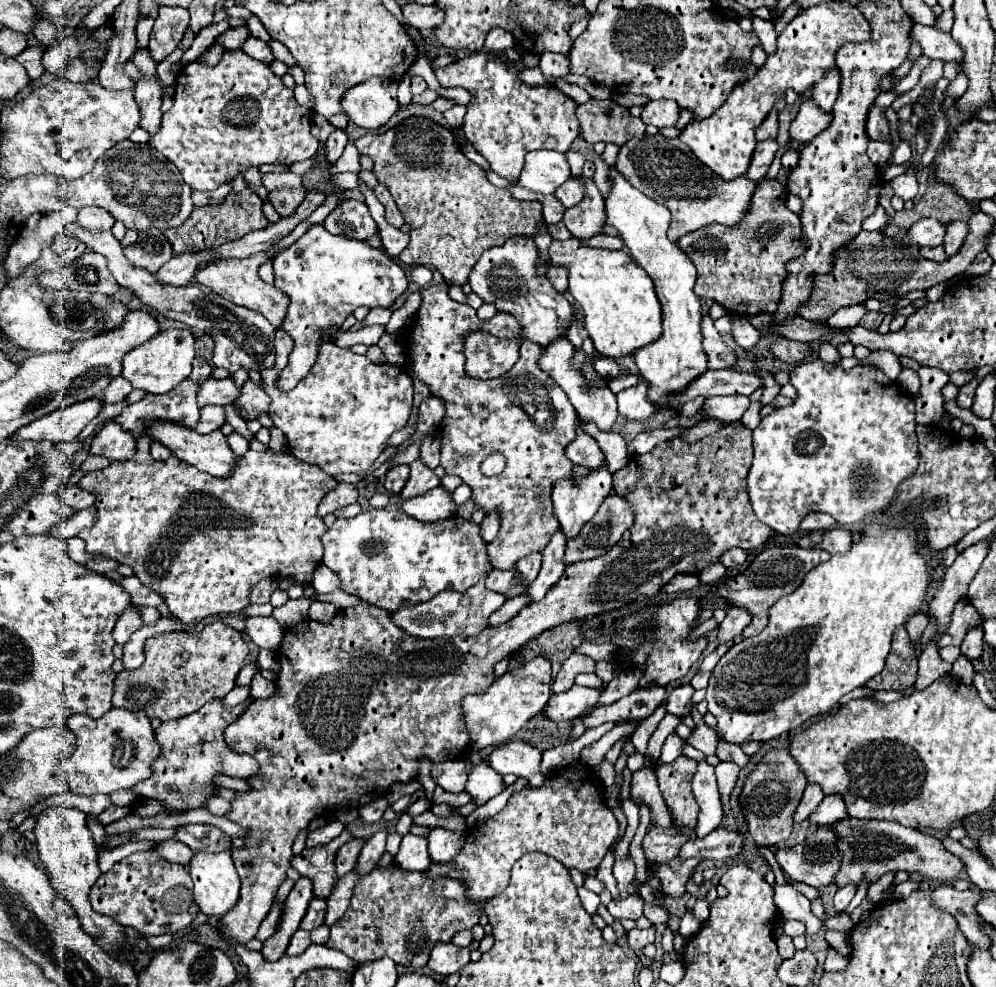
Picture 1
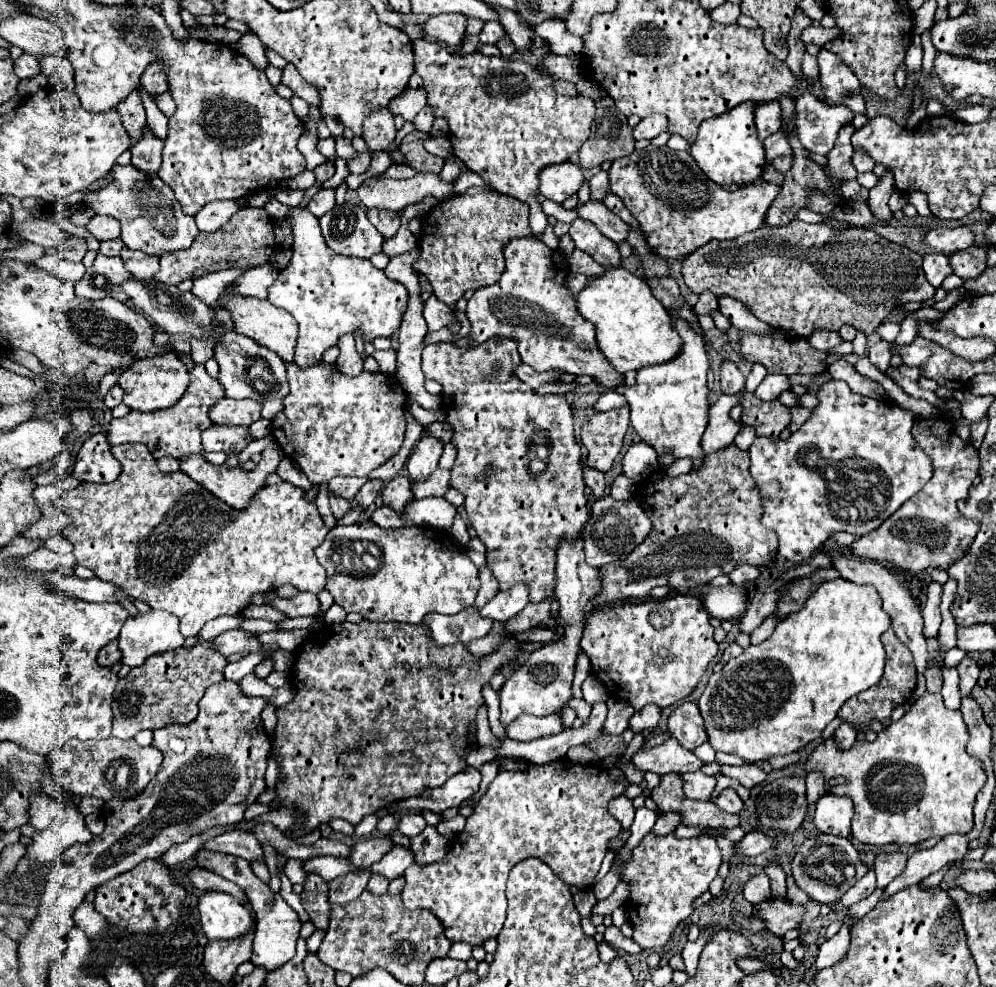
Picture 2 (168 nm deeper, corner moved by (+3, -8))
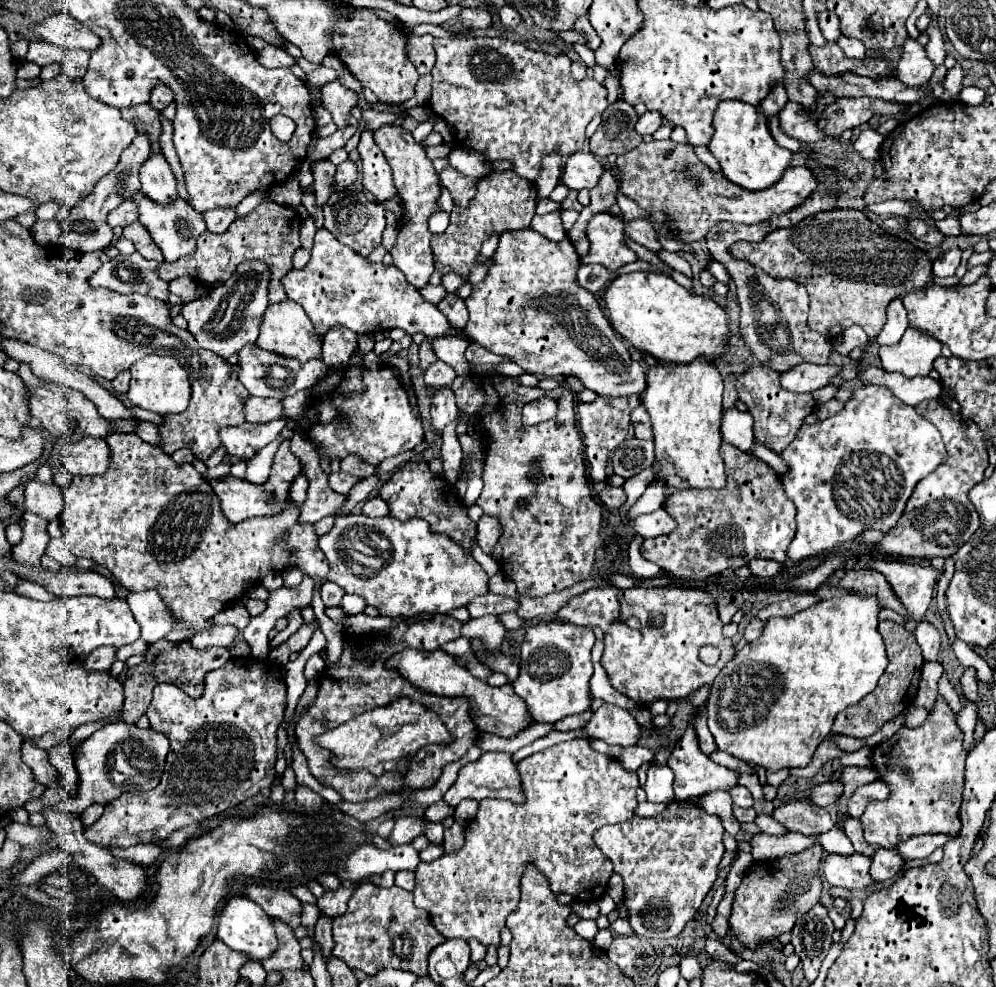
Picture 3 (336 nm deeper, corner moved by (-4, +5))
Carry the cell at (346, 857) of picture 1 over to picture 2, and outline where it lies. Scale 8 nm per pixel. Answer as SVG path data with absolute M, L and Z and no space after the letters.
M370 837L364 841L358 841L352 851L348 861L354 867L370 867L376 861L382 859L382 855L392 847L392 841L388 837Z

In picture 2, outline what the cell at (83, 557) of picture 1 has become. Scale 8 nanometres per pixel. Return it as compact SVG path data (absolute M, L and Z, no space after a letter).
M62 533L50 537L50 539L46 541L46 547L48 547L50 551L54 551L54 553L72 553L72 543L70 543Z

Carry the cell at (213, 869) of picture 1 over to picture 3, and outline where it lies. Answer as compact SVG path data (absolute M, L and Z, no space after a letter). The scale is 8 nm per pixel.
M239 896L239 898L231 898L221 916L219 916L219 926L217 926L217 938L221 942L225 942L231 950L237 950L241 954L245 954L249 960L255 962L263 962L269 956L275 954L277 950L277 938L275 938L275 928L271 926L269 916L247 896Z

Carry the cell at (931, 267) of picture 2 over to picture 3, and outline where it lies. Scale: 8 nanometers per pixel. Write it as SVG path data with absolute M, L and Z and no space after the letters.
M953 248L933 262L933 274L939 278L953 276L961 264L961 248Z

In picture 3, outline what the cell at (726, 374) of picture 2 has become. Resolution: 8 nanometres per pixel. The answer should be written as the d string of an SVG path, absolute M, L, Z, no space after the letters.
M757 366L747 370L737 380L737 392L739 392L739 400L743 400L749 406L749 412L755 418L757 442L767 446L775 454L781 454L789 446L789 442L795 438L795 432L801 430L803 420L817 408L817 402L813 400L811 394L797 394L797 392L785 390L779 384L779 372L767 366Z

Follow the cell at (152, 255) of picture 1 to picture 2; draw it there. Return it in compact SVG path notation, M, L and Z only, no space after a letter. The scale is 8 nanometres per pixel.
M124 247L120 257L124 261L124 267L134 277L140 277L140 279L152 279L160 269L160 263L158 263L156 255L146 255L142 251L132 251L132 249Z

